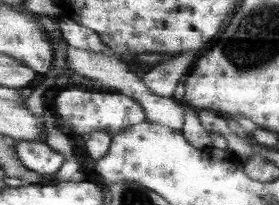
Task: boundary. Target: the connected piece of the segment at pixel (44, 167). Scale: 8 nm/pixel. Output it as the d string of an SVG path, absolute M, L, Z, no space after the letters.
M20 141L18 155L26 168L41 175L57 174L66 160L65 156L43 141Z

